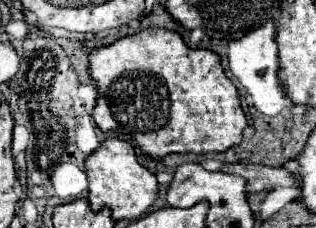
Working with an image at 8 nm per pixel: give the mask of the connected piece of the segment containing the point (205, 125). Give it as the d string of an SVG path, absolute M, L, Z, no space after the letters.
M150 27L150 29L144 29L136 35L128 35L124 39L118 39L116 43L108 45L108 47L100 47L100 49L94 49L88 57L88 73L90 73L90 79L94 81L94 87L98 91L98 97L96 97L96 107L92 111L92 117L96 121L96 125L102 129L102 131L118 131L126 137L130 137L132 141L136 141L136 145L140 147L142 155L146 157L152 157L152 159L162 159L170 153L212 153L212 151L226 151L230 149L232 145L238 145L242 141L242 131L248 127L248 121L246 121L246 115L240 107L240 99L238 99L238 91L234 87L234 83L224 75L224 69L220 65L220 57L208 49L188 49L186 43L182 41L182 37L174 31L168 31L168 29L156 29L156 27Z

